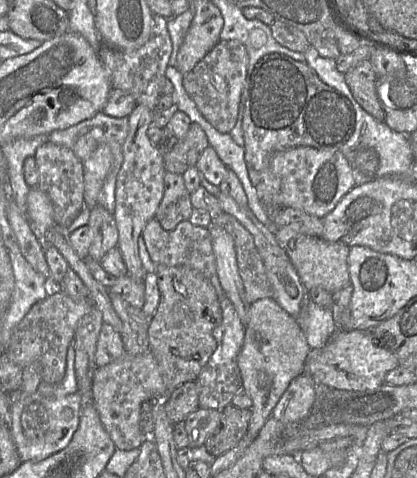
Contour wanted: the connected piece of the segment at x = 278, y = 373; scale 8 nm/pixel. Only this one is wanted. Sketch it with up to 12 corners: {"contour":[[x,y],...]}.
{"contour":[[274,299],[251,304],[237,359],[258,437],[310,350]]}

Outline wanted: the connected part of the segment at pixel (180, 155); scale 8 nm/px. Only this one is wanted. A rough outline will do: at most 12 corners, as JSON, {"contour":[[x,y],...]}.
{"contour":[[197,123],[163,154],[166,172],[183,174],[209,146]]}

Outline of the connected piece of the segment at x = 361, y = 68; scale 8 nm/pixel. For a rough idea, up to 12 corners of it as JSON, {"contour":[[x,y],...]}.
{"contour":[[369,60],[344,74],[353,97],[384,122],[376,94],[377,74]]}

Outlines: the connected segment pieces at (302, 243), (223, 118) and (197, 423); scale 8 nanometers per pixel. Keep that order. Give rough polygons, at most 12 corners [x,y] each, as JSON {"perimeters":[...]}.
{"perimeters":[[[273,229],[306,291],[333,294],[351,283],[350,247]],[[220,40],[183,86],[203,117],[230,133],[248,53]],[[198,408],[184,420],[189,448],[205,445],[221,411]]]}

